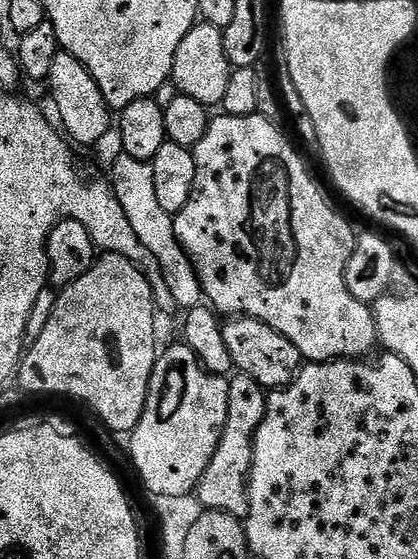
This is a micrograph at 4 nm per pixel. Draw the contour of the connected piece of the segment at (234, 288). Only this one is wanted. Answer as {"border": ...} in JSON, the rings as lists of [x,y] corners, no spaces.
{"border":[[[222,112],[219,115],[219,118],[218,115],[211,117],[208,128],[204,132],[204,140],[200,140],[200,144],[192,147],[196,160],[196,184],[192,184],[192,196],[188,196],[188,204],[184,204],[180,213],[173,215],[175,236],[198,274],[205,301],[219,315],[255,318],[268,324],[268,328],[272,328],[276,332],[280,332],[280,336],[292,340],[292,344],[296,344],[296,348],[300,348],[303,359],[307,363],[369,359],[375,353],[375,351],[373,352],[374,346],[376,350],[379,345],[374,311],[367,303],[356,300],[356,296],[352,296],[352,292],[348,292],[348,284],[344,284],[344,272],[348,268],[348,260],[354,251],[356,230],[353,230],[330,207],[329,200],[318,191],[318,186],[314,183],[314,178],[310,175],[305,160],[294,151],[293,144],[278,131],[279,127],[275,123],[269,122],[260,113],[232,116]]]}

